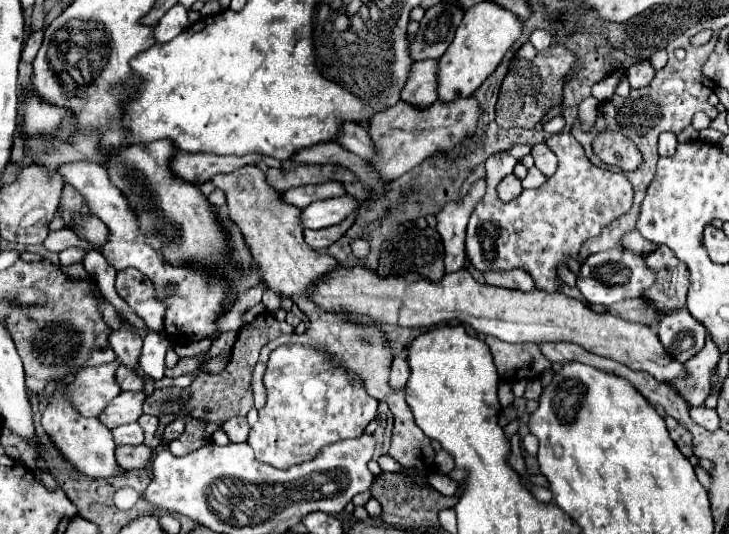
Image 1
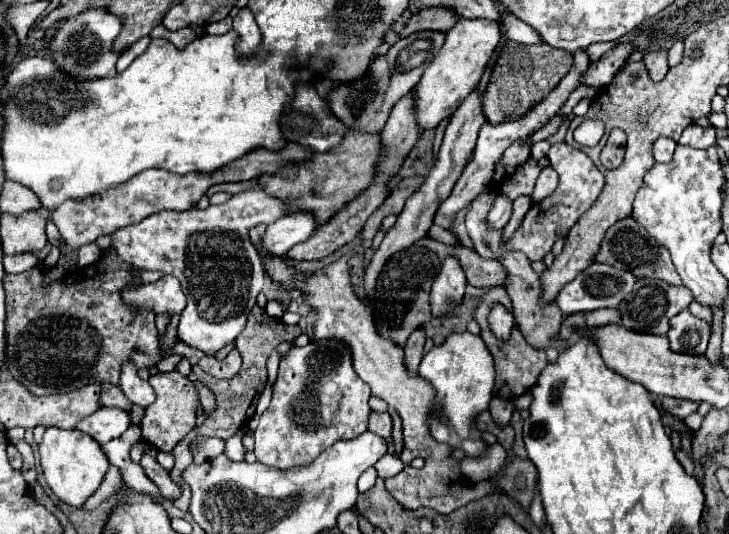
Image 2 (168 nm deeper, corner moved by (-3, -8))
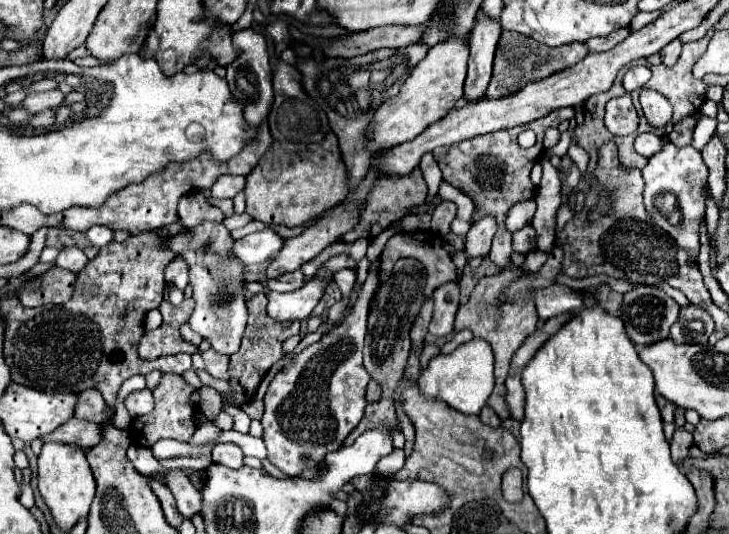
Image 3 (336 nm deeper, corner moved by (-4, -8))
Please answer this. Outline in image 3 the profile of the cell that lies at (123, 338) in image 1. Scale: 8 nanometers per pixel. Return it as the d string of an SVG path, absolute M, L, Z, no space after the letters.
M149 389L129 393L129 397L125 399L125 407L127 407L127 411L129 411L129 415L133 419L141 417L145 413L151 413L151 409L153 409L153 393Z

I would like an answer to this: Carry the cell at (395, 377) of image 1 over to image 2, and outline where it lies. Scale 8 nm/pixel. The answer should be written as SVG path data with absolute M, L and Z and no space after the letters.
M416 329L410 337L408 337L408 343L404 347L404 355L406 355L406 367L410 373L416 373L418 371L418 365L422 361L422 353L424 353L424 341L426 341L426 335L424 335L424 329Z

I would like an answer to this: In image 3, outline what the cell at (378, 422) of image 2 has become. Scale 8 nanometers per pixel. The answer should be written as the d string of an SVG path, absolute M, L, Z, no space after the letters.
M399 259L395 263L389 279L379 285L377 305L369 313L369 329L367 329L365 347L363 347L363 363L365 363L365 369L369 371L371 379L375 379L381 385L383 399L379 403L367 405L361 423L345 439L345 445L351 445L361 433L371 431L371 429L389 431L391 437L393 437L393 445L399 447L399 449L405 443L405 437L399 431L397 415L395 415L395 409L393 409L393 395L397 391L399 379L401 379L403 369L407 365L407 357L409 357L409 349L411 349L411 343L409 343L411 325L413 325L415 317L419 315L421 305L425 303L425 295L423 295L425 283L427 283L427 273L425 273L425 265L421 261L417 261L417 259Z

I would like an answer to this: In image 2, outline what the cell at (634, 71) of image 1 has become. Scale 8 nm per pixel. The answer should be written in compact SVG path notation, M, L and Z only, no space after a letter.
M650 51L644 55L644 63L650 71L652 81L662 81L668 73L668 51Z

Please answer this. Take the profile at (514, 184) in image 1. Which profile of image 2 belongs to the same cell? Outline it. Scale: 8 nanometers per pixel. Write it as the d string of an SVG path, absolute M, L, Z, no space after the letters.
M498 195L490 213L488 213L488 217L486 217L488 229L494 229L494 231L502 229L508 223L510 215L512 215L512 201L506 199L504 195Z

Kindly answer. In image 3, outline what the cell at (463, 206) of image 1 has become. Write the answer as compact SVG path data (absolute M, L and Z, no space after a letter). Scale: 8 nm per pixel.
M453 281L443 283L431 293L431 301L435 309L433 309L429 333L437 337L445 337L453 331L455 313L459 309L459 283L453 283Z

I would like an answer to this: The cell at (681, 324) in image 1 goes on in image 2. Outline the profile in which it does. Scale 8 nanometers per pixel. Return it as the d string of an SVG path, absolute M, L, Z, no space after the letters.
M682 311L670 321L670 349L676 353L702 355L710 337L710 325L704 319L694 317L690 311Z

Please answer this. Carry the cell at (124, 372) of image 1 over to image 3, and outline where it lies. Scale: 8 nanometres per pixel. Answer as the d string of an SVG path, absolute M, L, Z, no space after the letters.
M87 389L87 391L79 393L79 403L77 403L75 417L95 421L95 423L105 423L113 417L113 411L97 389Z

